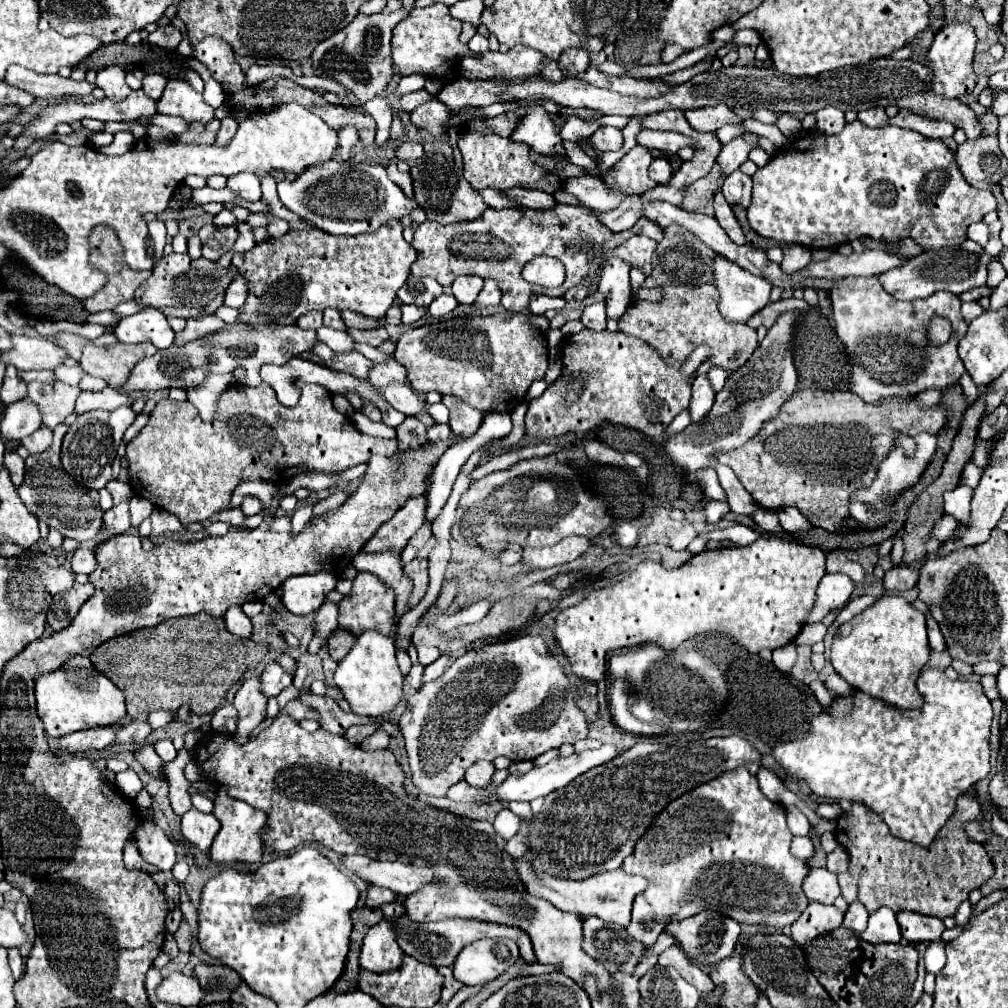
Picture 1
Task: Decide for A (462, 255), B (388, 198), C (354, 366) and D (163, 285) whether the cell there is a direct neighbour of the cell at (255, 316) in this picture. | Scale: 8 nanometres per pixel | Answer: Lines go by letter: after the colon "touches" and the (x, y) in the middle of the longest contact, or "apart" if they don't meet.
A: touches (416, 255)
B: touches (352, 234)
C: apart
D: touches (237, 268)

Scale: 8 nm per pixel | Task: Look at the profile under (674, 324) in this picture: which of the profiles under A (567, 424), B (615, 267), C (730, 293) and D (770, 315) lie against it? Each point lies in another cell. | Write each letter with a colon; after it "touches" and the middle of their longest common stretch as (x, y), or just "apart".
A: touches (663, 356)
B: touches (627, 309)
C: touches (720, 312)
D: touches (751, 327)

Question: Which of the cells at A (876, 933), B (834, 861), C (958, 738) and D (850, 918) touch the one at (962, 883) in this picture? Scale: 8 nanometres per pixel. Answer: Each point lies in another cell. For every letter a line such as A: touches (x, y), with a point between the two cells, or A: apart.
A: touches (884, 906)
B: touches (847, 854)
C: touches (903, 838)
D: touches (863, 906)

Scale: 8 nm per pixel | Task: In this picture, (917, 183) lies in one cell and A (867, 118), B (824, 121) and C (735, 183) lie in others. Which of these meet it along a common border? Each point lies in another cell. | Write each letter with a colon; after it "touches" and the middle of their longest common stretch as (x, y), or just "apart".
A: touches (870, 126)
B: touches (830, 134)
C: touches (751, 192)

